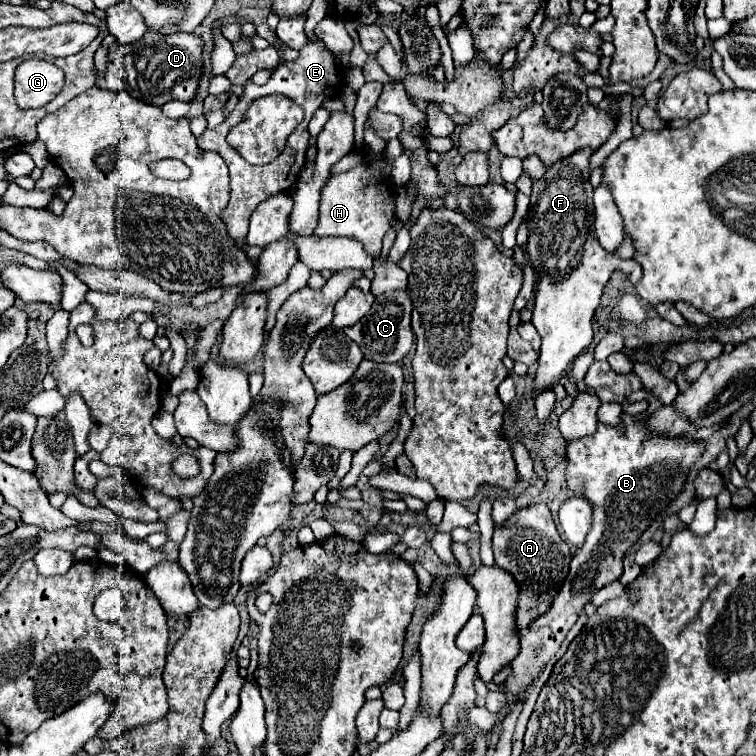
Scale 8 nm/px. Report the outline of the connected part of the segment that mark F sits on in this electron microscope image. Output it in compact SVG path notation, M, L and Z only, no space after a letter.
M583 148L569 158L559 160L543 178L533 182L531 204L525 218L529 228L529 240L525 252L537 274L533 326L543 338L539 350L539 368L533 380L537 394L553 390L571 362L591 346L593 330L591 320L599 306L601 290L613 270L627 272L635 284L641 276L641 268L635 260L621 260L607 254L599 244L593 228L593 188L589 184L589 158L593 150Z

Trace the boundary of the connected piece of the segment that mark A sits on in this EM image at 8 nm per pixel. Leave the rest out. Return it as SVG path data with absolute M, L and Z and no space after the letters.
M531 504L527 508L517 510L503 526L495 526L493 554L495 564L511 572L519 582L521 594L517 610L517 628L525 628L527 624L531 624L531 620L535 620L549 608L555 592L561 588L571 562L569 546L559 536L549 508L545 504Z

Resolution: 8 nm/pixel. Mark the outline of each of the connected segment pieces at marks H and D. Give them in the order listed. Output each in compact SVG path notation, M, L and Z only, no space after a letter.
M353 148L361 156L361 162L341 174L331 176L321 188L319 200L319 220L315 234L317 236L345 236L355 238L363 244L367 254L377 258L381 254L381 240L391 228L395 218L395 192L391 184L393 160L381 152L379 156L371 154L365 148Z
M149 30L143 40L127 46L119 46L111 58L113 64L105 74L103 86L115 92L127 92L137 100L145 100L153 106L163 106L171 100L193 102L199 80L203 74L203 46L205 42L197 34L157 34Z

